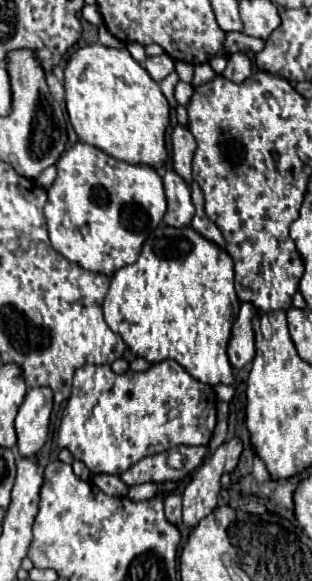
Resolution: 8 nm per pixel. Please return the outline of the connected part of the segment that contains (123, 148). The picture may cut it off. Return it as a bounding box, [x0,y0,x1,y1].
[65,44,169,168]

